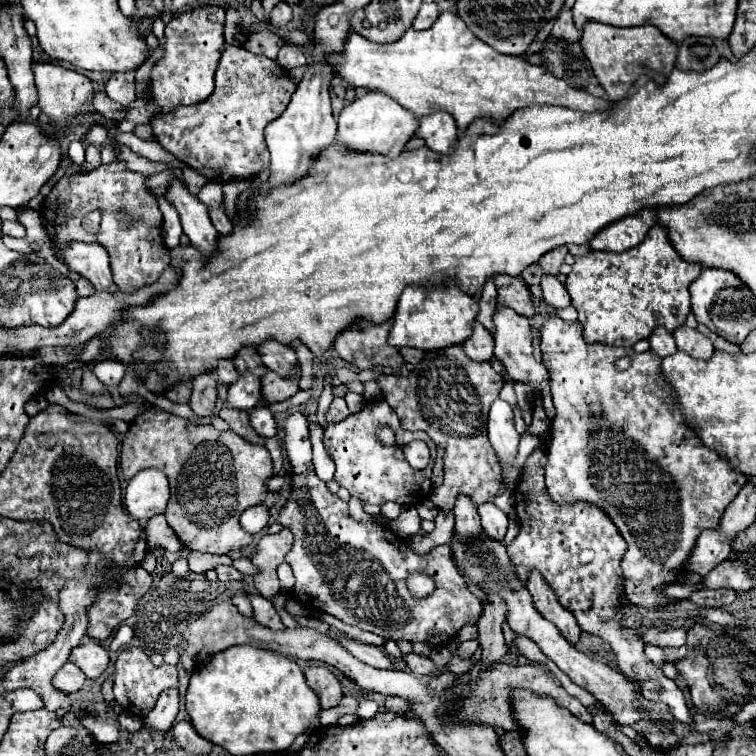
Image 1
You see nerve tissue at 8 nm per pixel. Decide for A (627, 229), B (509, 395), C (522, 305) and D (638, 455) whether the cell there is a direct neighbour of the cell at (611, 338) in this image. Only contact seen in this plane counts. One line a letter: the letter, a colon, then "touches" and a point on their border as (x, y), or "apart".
A: touches (627, 249)
B: apart
C: apart
D: touches (582, 331)

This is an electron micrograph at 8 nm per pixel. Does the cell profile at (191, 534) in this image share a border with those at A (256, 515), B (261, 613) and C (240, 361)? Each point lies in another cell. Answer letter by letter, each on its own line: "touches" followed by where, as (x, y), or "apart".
A: touches (241, 513)
B: apart
C: apart

